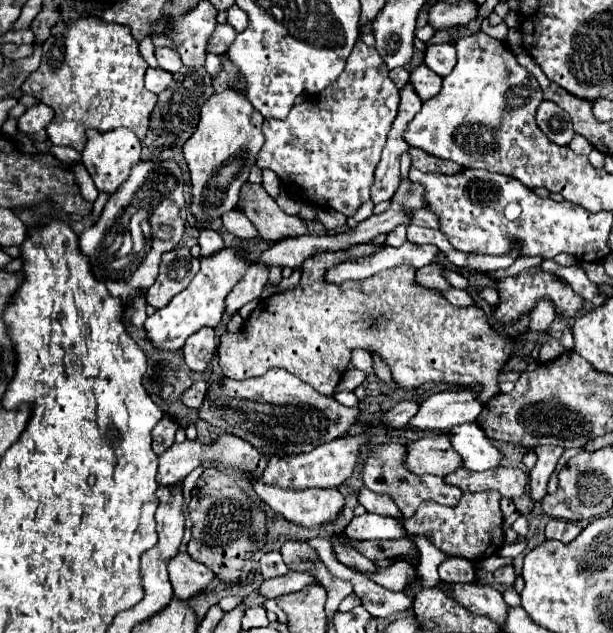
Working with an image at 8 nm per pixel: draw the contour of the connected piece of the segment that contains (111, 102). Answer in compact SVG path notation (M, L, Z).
M98 16L76 18L72 22L56 22L50 28L42 64L26 78L22 92L54 108L56 116L46 128L48 138L58 146L70 146L80 152L88 128L108 132L124 126L140 140L146 136L150 112L156 106L156 94L144 86L146 70L148 64L138 52L138 42L128 26L102 22Z

